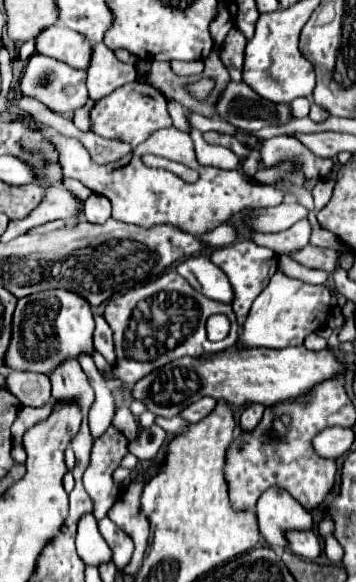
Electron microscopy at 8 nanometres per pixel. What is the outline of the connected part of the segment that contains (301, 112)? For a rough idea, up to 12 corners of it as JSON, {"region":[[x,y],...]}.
{"region":[[295,99],[291,103],[293,117],[308,116],[311,99]]}

